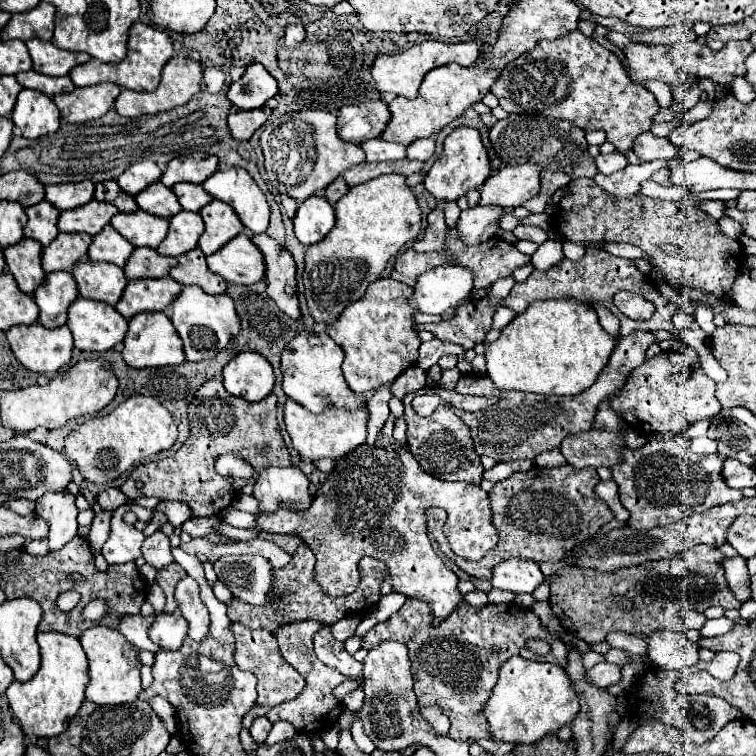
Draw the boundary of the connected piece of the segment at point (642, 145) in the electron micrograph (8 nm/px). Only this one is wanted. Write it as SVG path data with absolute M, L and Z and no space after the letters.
M642 133L642 137L638 137L634 153L642 161L656 161L656 159L676 159L680 155L680 149L666 137L654 137L652 133Z

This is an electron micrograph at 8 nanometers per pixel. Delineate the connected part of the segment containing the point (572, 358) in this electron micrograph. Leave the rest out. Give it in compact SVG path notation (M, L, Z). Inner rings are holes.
M576 299L536 301L500 331L498 341L486 347L486 369L502 391L578 395L596 381L614 347L616 339L600 327L590 305Z

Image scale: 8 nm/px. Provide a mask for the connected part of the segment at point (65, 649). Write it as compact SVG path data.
M38 633L38 645L42 653L42 665L38 673L26 683L14 681L6 689L6 697L26 737L50 739L54 735L60 735L68 727L70 719L78 713L84 701L84 689L90 679L88 659L80 641L70 635Z

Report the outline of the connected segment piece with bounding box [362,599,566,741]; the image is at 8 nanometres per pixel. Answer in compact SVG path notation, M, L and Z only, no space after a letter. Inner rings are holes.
M406 599L398 613L374 625L364 635L362 647L372 649L384 641L402 641L410 651L414 693L418 697L418 703L438 703L452 723L448 735L458 741L468 741L490 737L482 709L490 699L492 687L496 685L500 665L508 657L518 655L522 649L528 649L528 639L542 639L550 643L550 653L540 657L540 661L558 663L560 667L566 665L566 645L556 637L550 637L550 633L542 629L538 617L516 603L486 605L480 609L462 603L460 609L454 611L448 619L444 619L440 625L434 625L434 615L424 601Z

